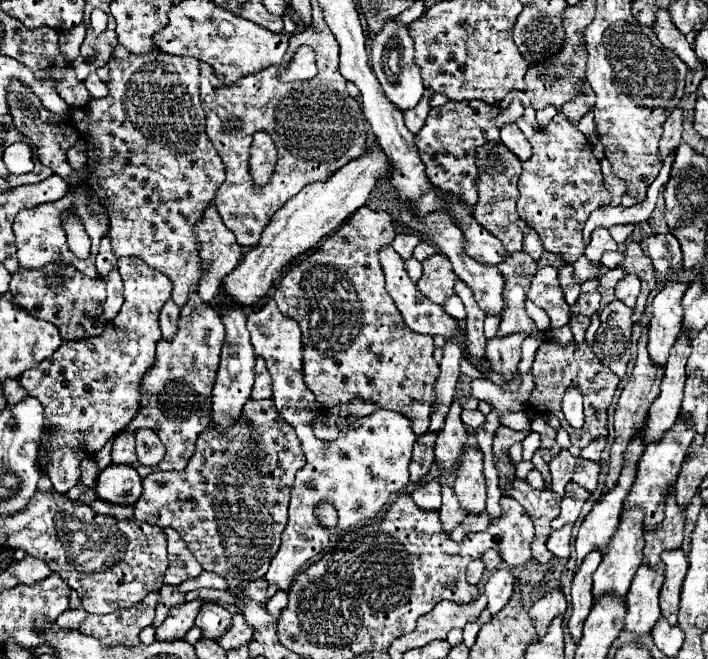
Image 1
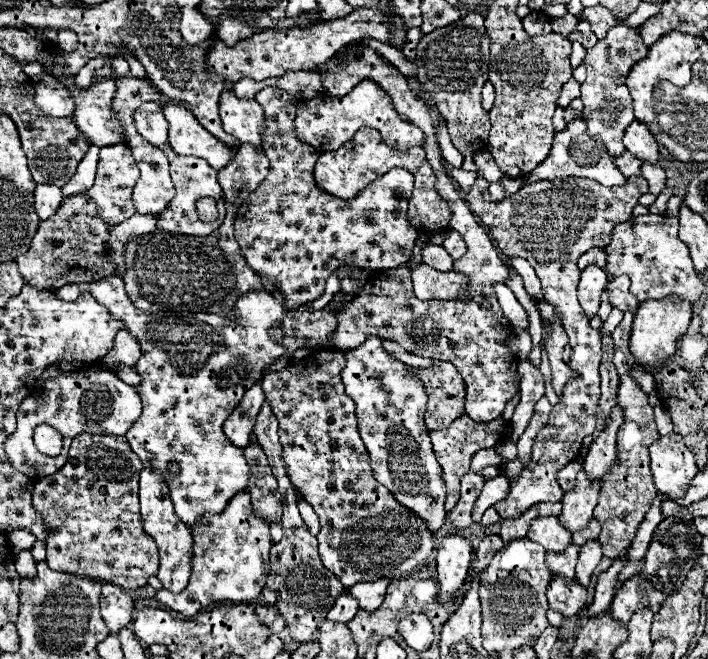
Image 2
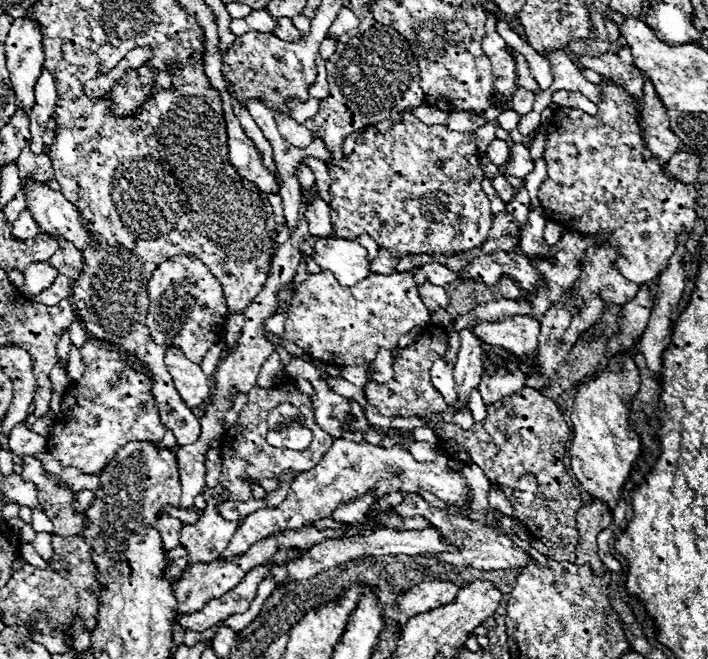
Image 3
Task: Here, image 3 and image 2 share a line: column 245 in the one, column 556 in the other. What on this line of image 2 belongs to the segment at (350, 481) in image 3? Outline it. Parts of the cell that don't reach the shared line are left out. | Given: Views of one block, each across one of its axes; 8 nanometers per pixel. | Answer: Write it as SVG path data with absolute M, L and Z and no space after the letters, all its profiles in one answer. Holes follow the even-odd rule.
M554 516L532 520L526 538L542 544L548 552L562 552L572 542L572 534L566 528L562 528L558 518Z

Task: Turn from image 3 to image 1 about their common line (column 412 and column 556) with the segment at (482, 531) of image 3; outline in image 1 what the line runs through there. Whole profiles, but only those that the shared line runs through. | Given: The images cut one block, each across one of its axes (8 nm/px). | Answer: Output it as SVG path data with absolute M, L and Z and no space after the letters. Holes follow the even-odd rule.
M518 476L512 478L512 484L508 490L504 492L514 492L508 494L512 498L516 498L528 512L528 516L532 518L534 526L536 526L536 534L532 540L532 558L538 564L546 564L552 560L552 552L548 552L546 548L546 540L552 532L550 528L550 520L556 518L560 514L560 496L556 496L556 492L552 490L534 490L532 486L528 486L524 480L520 480Z

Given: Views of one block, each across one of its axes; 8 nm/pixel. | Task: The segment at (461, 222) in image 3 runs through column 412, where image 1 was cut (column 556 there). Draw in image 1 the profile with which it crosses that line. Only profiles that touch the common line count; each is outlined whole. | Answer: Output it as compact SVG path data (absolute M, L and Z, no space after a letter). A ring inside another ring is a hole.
M562 114L554 116L554 120L546 128L536 132L528 140L532 144L532 158L522 162L522 174L520 174L518 182L520 195L518 204L516 204L518 214L530 228L534 228L538 232L546 252L556 252L568 264L572 264L584 254L582 228L584 228L586 218L590 216L592 210L596 210L600 206L608 206L612 202L612 196L604 188L600 164L592 156L592 150L590 150L590 144L586 140L586 136L576 126L572 126Z

